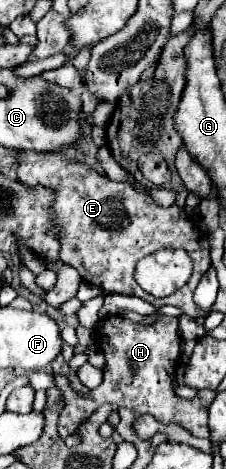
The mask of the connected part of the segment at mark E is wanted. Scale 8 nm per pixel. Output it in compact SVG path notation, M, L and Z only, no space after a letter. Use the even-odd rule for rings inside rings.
M18 152L16 154L18 160L18 178L22 180L22 184L26 186L52 186L56 190L56 202L54 202L54 224L62 230L62 250L60 250L60 260L72 268L76 268L80 272L80 276L90 282L96 284L100 288L104 288L106 294L124 294L124 296L138 296L144 298L148 302L152 302L154 306L162 306L162 304L172 304L178 306L186 312L186 316L196 318L204 312L196 312L196 304L192 300L192 292L198 286L200 278L204 276L204 272L208 270L208 260L210 260L210 246L208 246L208 238L206 234L196 226L192 226L192 222L182 214L182 210L178 206L170 206L170 208L160 208L156 206L156 202L148 196L148 194L140 194L136 192L132 186L128 184L118 184L112 182L110 178L106 178L104 174L98 174L96 170L92 170L90 166L78 162L76 158L68 158L62 154L36 154L36 152ZM162 248L184 248L188 252L188 256L194 262L194 274L192 274L192 284L186 284L179 290L164 298L154 298L152 294L146 294L134 280L134 266L140 258L162 250Z

